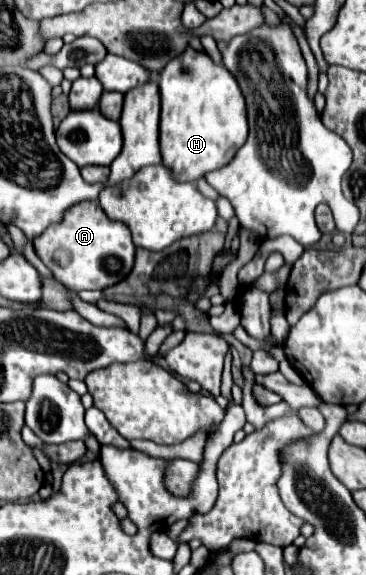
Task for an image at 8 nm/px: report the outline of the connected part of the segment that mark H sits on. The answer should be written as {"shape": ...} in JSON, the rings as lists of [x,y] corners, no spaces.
{"shape":[[[188,47],[180,57],[172,59],[164,71],[160,73],[160,97],[162,97],[162,113],[160,113],[160,155],[162,165],[172,171],[176,181],[198,181],[208,171],[226,165],[240,145],[244,145],[248,137],[248,121],[246,121],[246,103],[236,85],[236,79],[224,69],[224,65],[214,65],[206,53],[198,53]]]}

